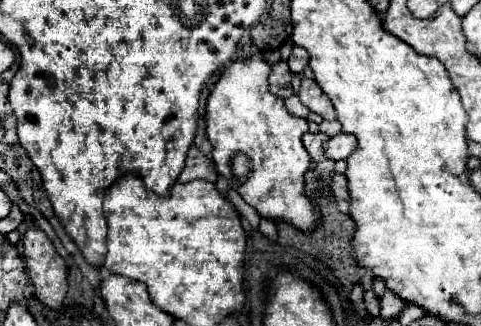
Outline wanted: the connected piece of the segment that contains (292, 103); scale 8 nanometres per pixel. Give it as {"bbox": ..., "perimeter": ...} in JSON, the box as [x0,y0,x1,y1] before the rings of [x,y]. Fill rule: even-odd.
{"bbox":[284,96,310,118],"perimeter":[[[290,96],[290,98],[286,98],[284,104],[286,104],[286,110],[288,110],[292,116],[308,118],[308,114],[310,114],[310,110],[308,110],[300,100],[298,100],[298,96]]]}

